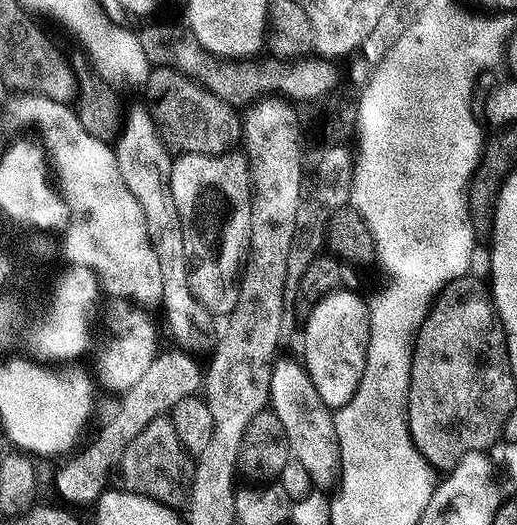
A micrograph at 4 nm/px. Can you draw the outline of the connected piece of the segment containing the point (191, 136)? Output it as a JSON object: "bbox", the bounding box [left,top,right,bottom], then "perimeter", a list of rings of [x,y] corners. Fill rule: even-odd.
{"bbox":[147,68,242,158],"perimeter":[[[164,68],[150,69],[147,89],[149,89],[148,101],[151,103],[151,113],[153,119],[157,121],[157,130],[174,155],[202,154],[216,158],[218,154],[228,154],[238,149],[237,142],[242,141],[242,115],[238,112],[236,114],[228,101],[205,90],[187,75]]]}

